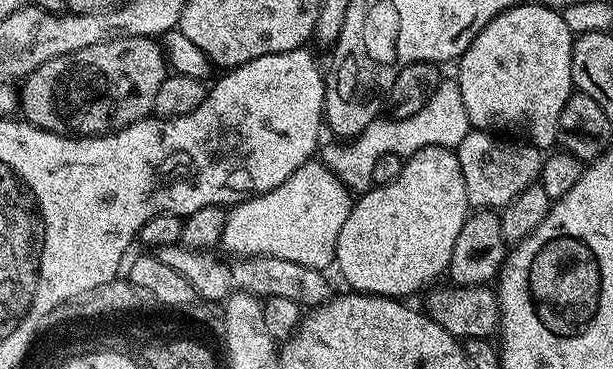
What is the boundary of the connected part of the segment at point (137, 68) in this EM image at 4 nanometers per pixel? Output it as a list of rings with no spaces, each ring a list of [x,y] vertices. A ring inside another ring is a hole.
[[[144,35],[118,36],[38,66],[21,84],[19,108],[27,122],[46,131],[75,137],[109,134],[145,119],[153,112],[157,90],[167,74],[165,52],[155,38]]]

